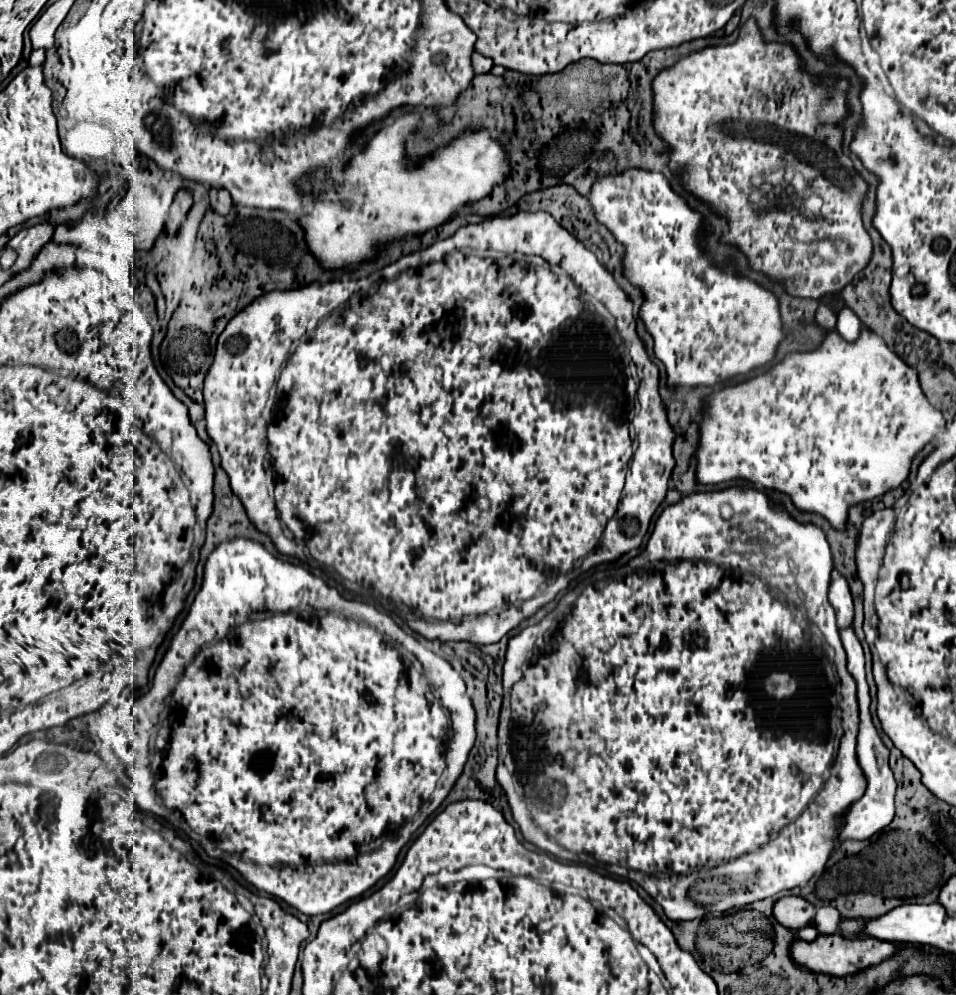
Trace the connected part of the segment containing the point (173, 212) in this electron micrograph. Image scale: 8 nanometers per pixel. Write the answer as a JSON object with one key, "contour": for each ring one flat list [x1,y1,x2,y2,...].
{"contour":[[180,190,172,202,172,208,168,210,168,216,166,216,166,232,168,234,174,236,180,232,180,226,186,220,190,206,192,206,192,196,186,190]]}

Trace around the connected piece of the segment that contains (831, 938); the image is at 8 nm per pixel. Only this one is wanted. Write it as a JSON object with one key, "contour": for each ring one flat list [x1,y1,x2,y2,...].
{"contour":[[820,934,814,942,802,942,796,940,796,944,792,944,792,960,796,964,806,966,812,972,822,972,822,974,830,974,830,976,850,976,856,974,864,968,876,966,892,956,898,954,898,946,892,942,882,942,882,940,864,940,864,938,856,938,856,940,848,940,846,936,836,934]]}

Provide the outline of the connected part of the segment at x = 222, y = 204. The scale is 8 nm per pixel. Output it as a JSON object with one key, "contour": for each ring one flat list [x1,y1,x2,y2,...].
{"contour":[[210,190,210,204,212,204,212,210,220,216,228,216,228,212,234,206,232,198,224,190]]}

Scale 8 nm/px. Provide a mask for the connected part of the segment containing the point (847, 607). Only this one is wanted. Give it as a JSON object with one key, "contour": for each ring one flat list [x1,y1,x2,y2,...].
{"contour":[[838,570,832,572,832,582,830,582,830,594,828,594,828,600,830,600,832,608,836,610,836,616,838,616,838,628,844,628,844,626,852,624,852,618,854,618,854,606,852,606,850,588,848,588,848,582,846,582,844,574,840,574]]}

